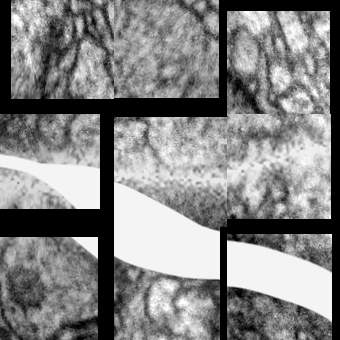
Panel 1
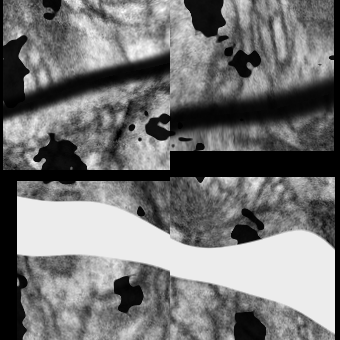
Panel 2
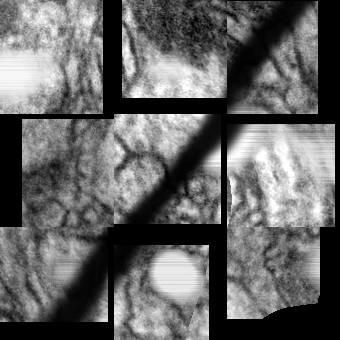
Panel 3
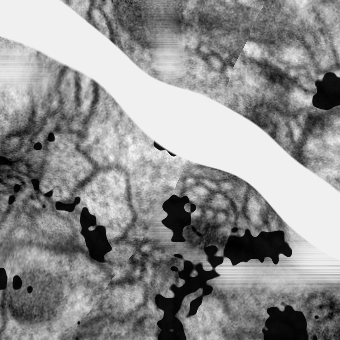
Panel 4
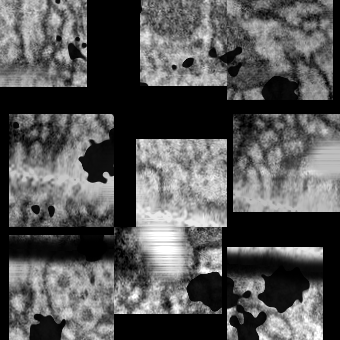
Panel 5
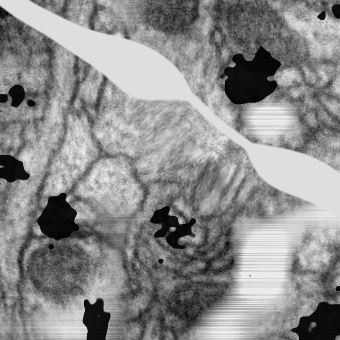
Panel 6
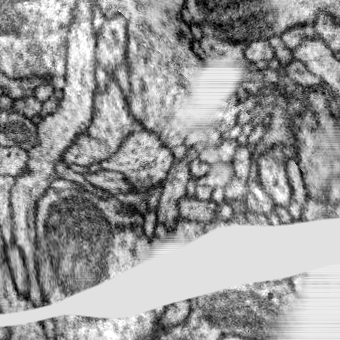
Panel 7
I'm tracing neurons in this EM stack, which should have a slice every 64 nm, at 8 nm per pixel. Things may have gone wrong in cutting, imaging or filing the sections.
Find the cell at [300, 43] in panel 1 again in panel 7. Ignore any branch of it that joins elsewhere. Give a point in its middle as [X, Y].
[319, 58]

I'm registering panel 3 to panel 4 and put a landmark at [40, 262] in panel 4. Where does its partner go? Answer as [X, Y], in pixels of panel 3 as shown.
[80, 249]

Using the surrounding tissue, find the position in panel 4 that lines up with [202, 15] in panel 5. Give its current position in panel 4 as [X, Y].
[189, 24]

